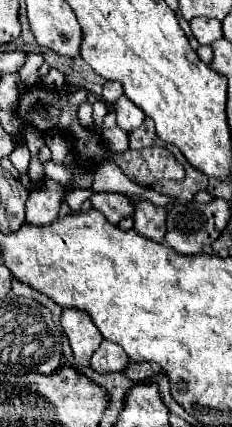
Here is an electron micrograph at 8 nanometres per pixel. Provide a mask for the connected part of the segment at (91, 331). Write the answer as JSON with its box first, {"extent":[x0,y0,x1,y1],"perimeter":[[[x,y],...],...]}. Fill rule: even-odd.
{"extent":[61,309,103,365],"perimeter":[[[65,309],[61,313],[61,327],[69,339],[75,361],[79,365],[89,365],[91,355],[97,351],[97,347],[103,341],[91,317],[85,311]]]}

